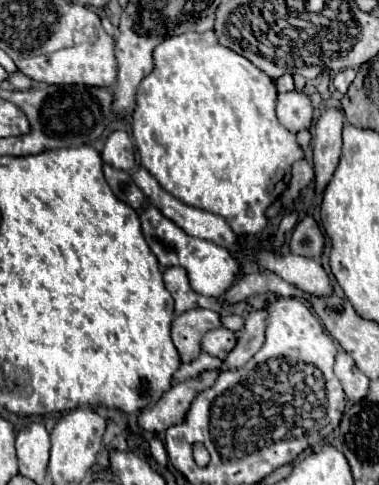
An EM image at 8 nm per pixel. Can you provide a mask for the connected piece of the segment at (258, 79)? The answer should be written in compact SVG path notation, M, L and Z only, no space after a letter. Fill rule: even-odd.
M213 31L183 33L159 43L153 51L155 69L137 89L133 137L141 165L165 191L185 205L221 215L237 235L261 233L267 225L265 209L277 199L291 165L303 159L303 149L275 117L275 83L249 59L223 47Z

